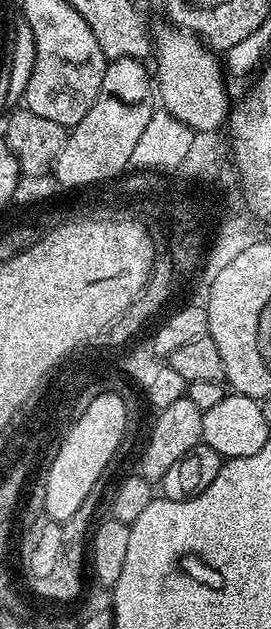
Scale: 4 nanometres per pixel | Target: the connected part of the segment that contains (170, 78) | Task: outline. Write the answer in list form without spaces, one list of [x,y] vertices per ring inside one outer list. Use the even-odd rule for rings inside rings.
[[[165,24],[158,34],[156,31],[155,58],[156,54],[155,90],[159,95],[159,102],[163,109],[185,124],[190,131],[220,131],[226,125],[229,117],[231,101],[229,102],[229,94],[225,91],[227,78],[223,73],[223,66],[218,55],[210,50],[200,38],[169,24]]]

